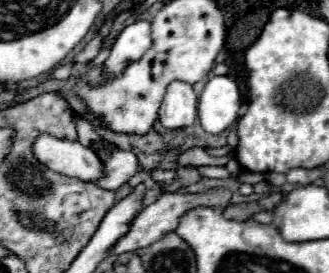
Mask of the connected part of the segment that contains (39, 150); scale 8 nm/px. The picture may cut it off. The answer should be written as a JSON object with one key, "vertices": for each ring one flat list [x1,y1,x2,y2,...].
{"vertices":[[41,134,33,144,33,152,41,164,63,176,79,178,83,182,97,182,105,176,101,158,79,142,65,142]]}

